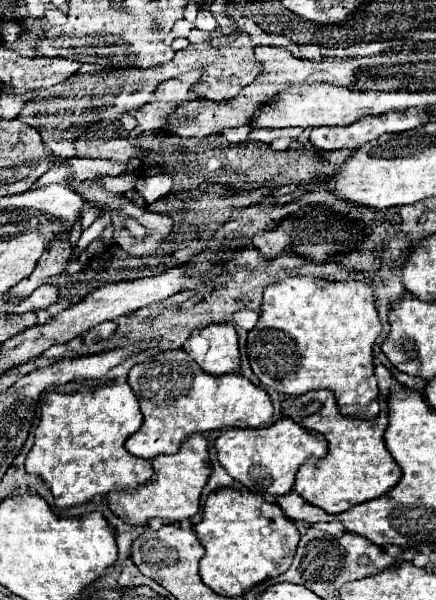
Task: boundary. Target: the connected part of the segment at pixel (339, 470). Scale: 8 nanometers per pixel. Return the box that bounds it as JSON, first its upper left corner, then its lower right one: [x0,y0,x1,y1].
[284,364,402,514]

